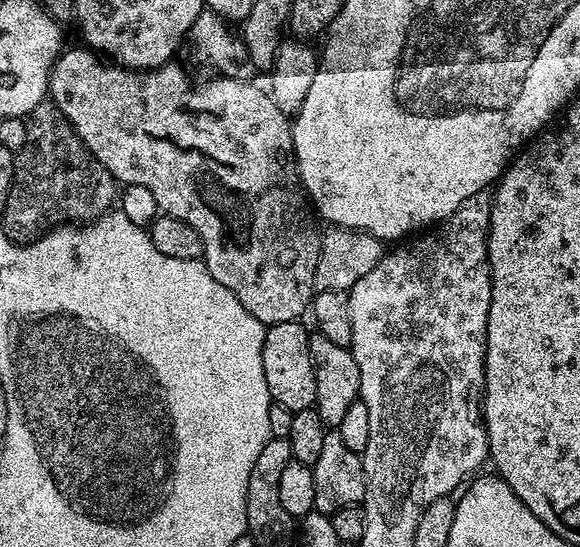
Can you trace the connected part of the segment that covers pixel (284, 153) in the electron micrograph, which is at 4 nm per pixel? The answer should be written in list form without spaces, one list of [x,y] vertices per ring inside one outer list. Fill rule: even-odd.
[[[77,46],[71,51],[70,48],[63,50],[54,62],[54,68],[50,70],[48,95],[57,107],[59,116],[70,122],[70,128],[78,134],[82,144],[98,158],[100,165],[104,165],[104,169],[108,169],[108,173],[113,175],[119,184],[144,185],[144,189],[149,189],[152,197],[156,197],[156,205],[161,214],[176,217],[192,225],[192,229],[200,233],[202,259],[208,273],[212,273],[212,277],[216,277],[216,281],[220,281],[224,289],[231,291],[240,301],[240,305],[244,305],[244,309],[252,313],[252,317],[267,325],[301,320],[301,315],[311,310],[316,294],[314,278],[322,235],[320,228],[318,229],[319,220],[308,202],[308,196],[298,179],[298,169],[294,166],[294,132],[291,120],[284,113],[280,113],[280,109],[276,109],[276,101],[272,101],[272,97],[263,88],[261,91],[254,83],[241,83],[243,80],[238,77],[218,77],[211,87],[193,87],[185,69],[177,67],[177,62],[165,63],[152,71],[132,71],[107,61],[85,46]]]

